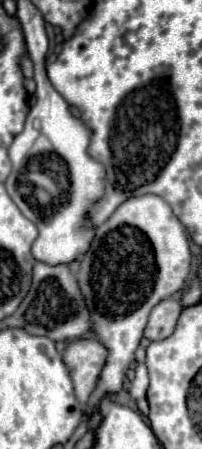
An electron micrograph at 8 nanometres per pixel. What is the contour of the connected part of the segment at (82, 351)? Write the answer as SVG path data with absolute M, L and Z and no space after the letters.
M75 339L63 351L63 361L69 369L75 397L79 403L85 403L97 385L101 367L105 365L107 351L97 339Z

